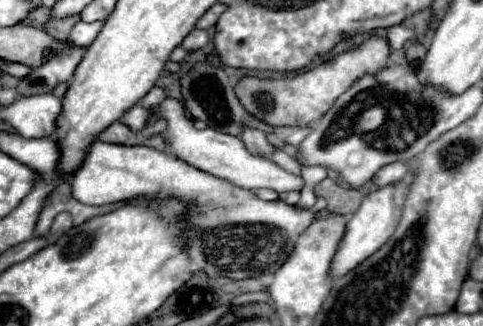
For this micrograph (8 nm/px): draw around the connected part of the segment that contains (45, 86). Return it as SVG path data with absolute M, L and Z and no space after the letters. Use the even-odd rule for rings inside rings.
M66 42L66 48L62 52L56 52L50 56L50 60L32 70L30 76L22 78L16 86L18 94L46 94L52 92L52 88L60 82L68 82L78 66L78 62L84 56L82 46L74 46L74 42Z

